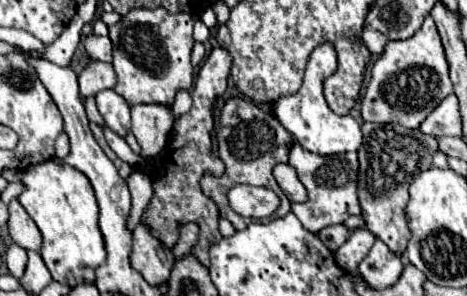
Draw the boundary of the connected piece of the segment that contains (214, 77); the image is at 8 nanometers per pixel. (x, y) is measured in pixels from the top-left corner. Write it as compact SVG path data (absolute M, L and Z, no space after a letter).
M215 47L211 55L205 59L197 81L193 85L193 107L189 113L181 115L173 131L169 135L169 141L165 145L165 151L149 161L153 167L153 197L149 205L145 207L141 215L141 223L149 227L149 231L167 247L173 249L175 243L179 241L181 227L185 223L197 223L199 225L199 237L197 245L191 249L191 255L201 261L201 265L209 267L209 255L207 249L209 245L217 243L221 239L217 223L219 223L219 207L215 205L213 199L205 197L199 187L199 179L205 173L211 173L215 177L223 175L225 165L223 161L213 153L213 141L211 141L211 131L213 131L213 105L217 97L221 97L227 89L227 77L231 69L231 57L225 49Z

